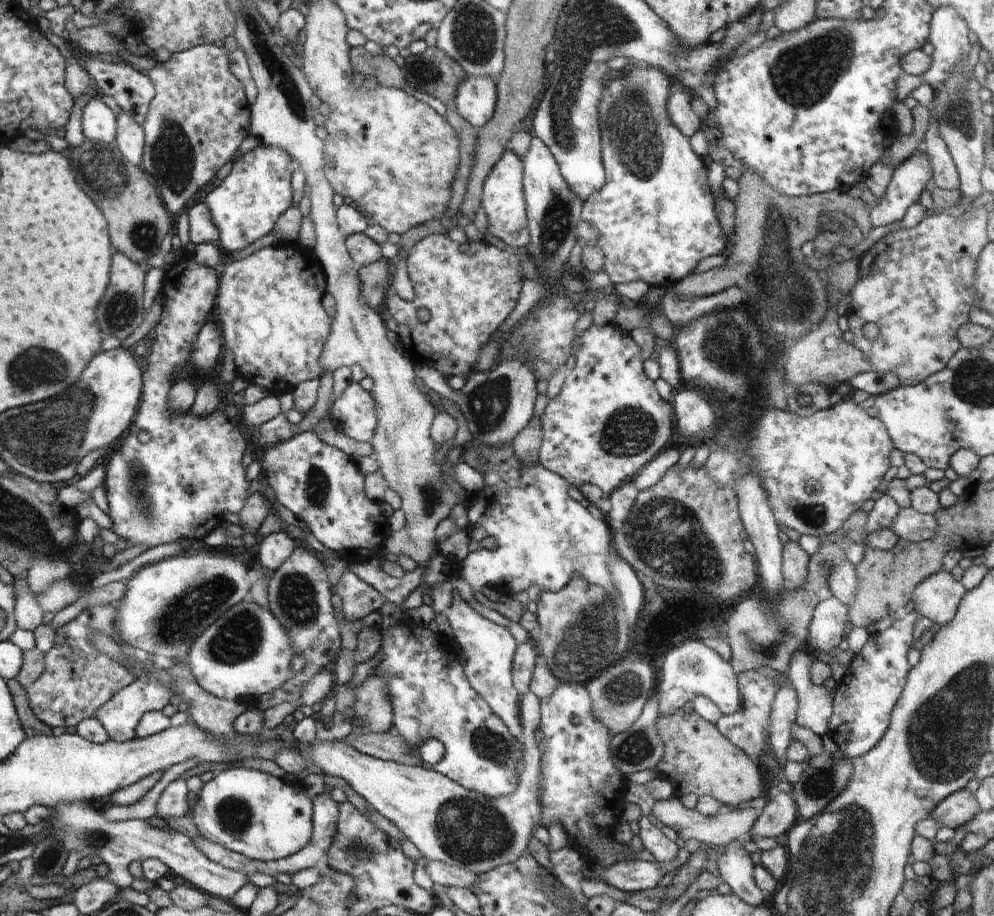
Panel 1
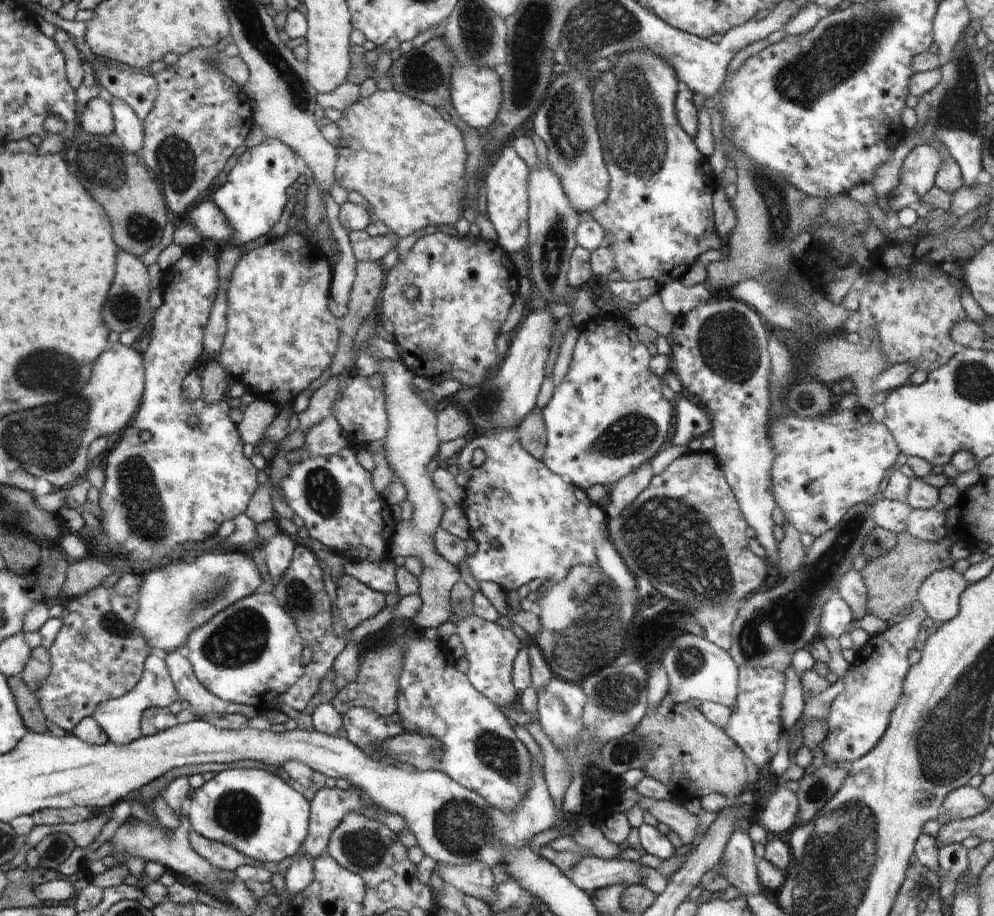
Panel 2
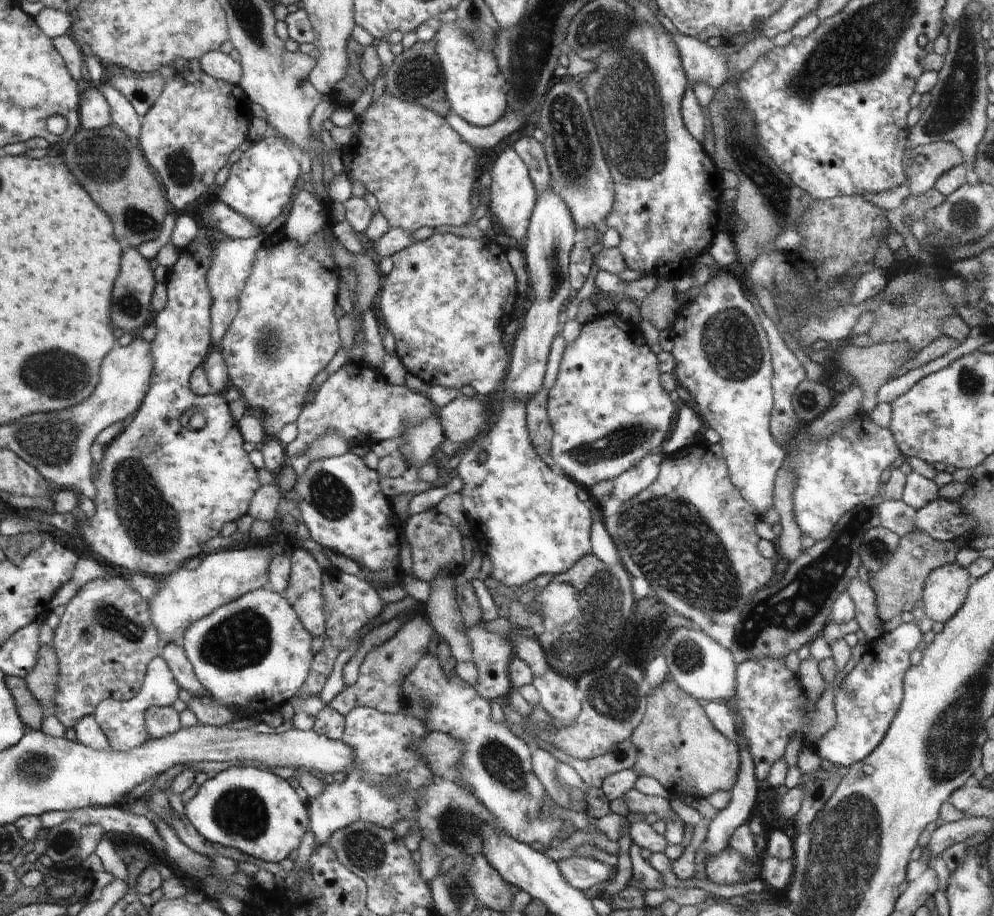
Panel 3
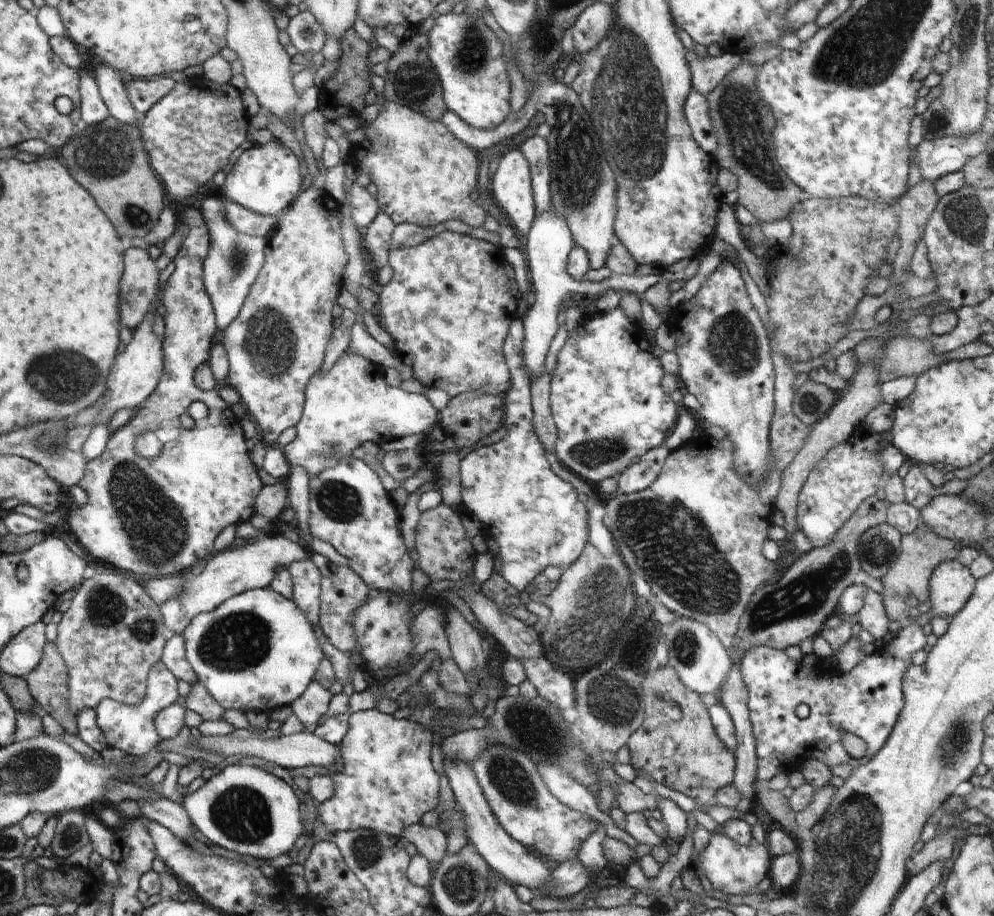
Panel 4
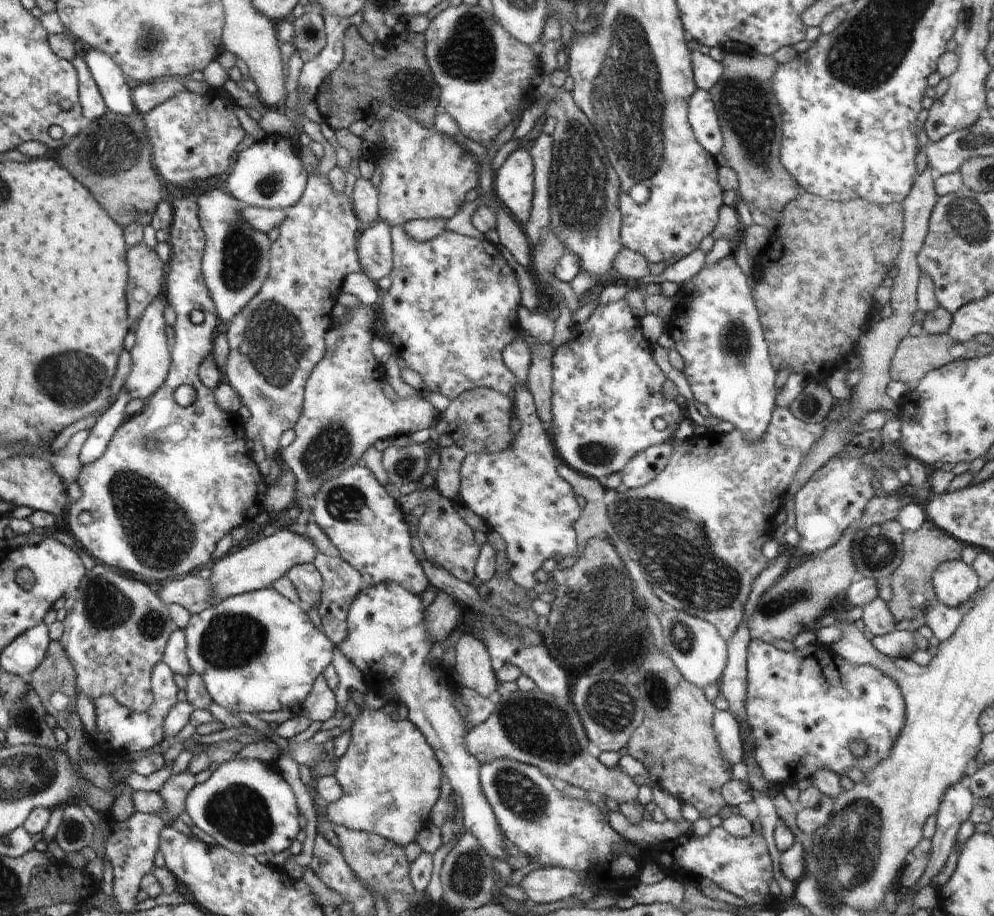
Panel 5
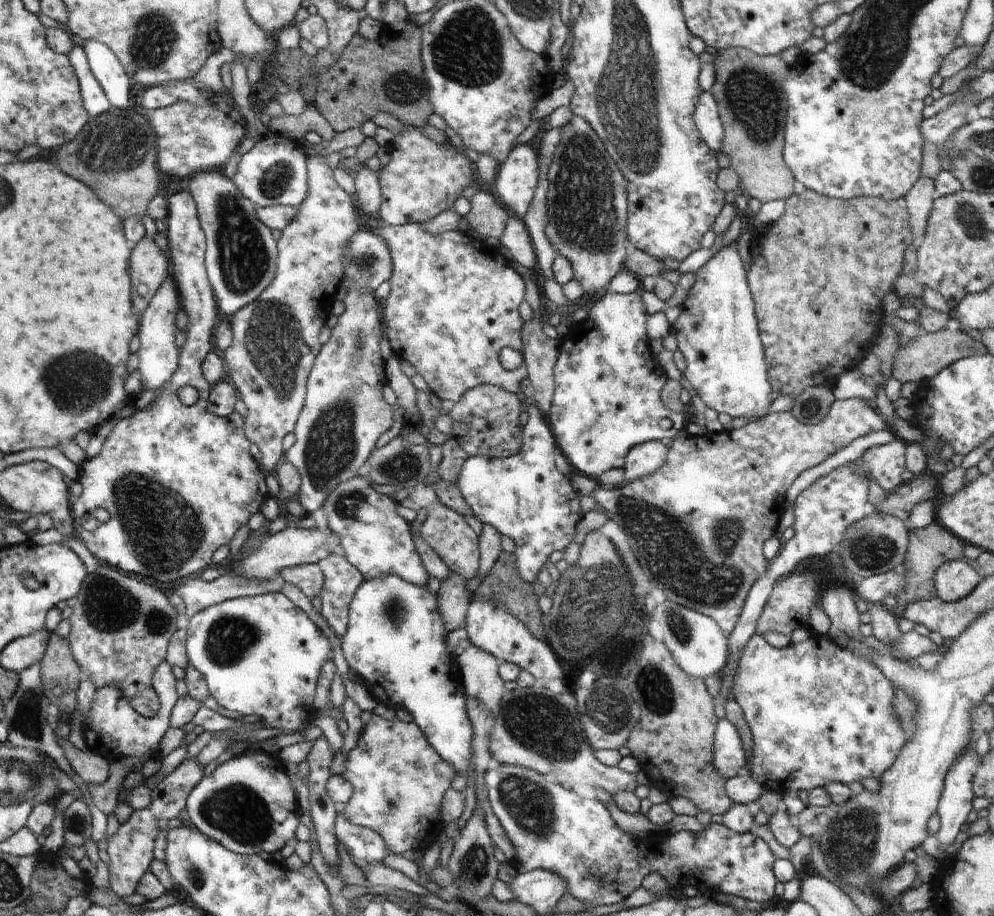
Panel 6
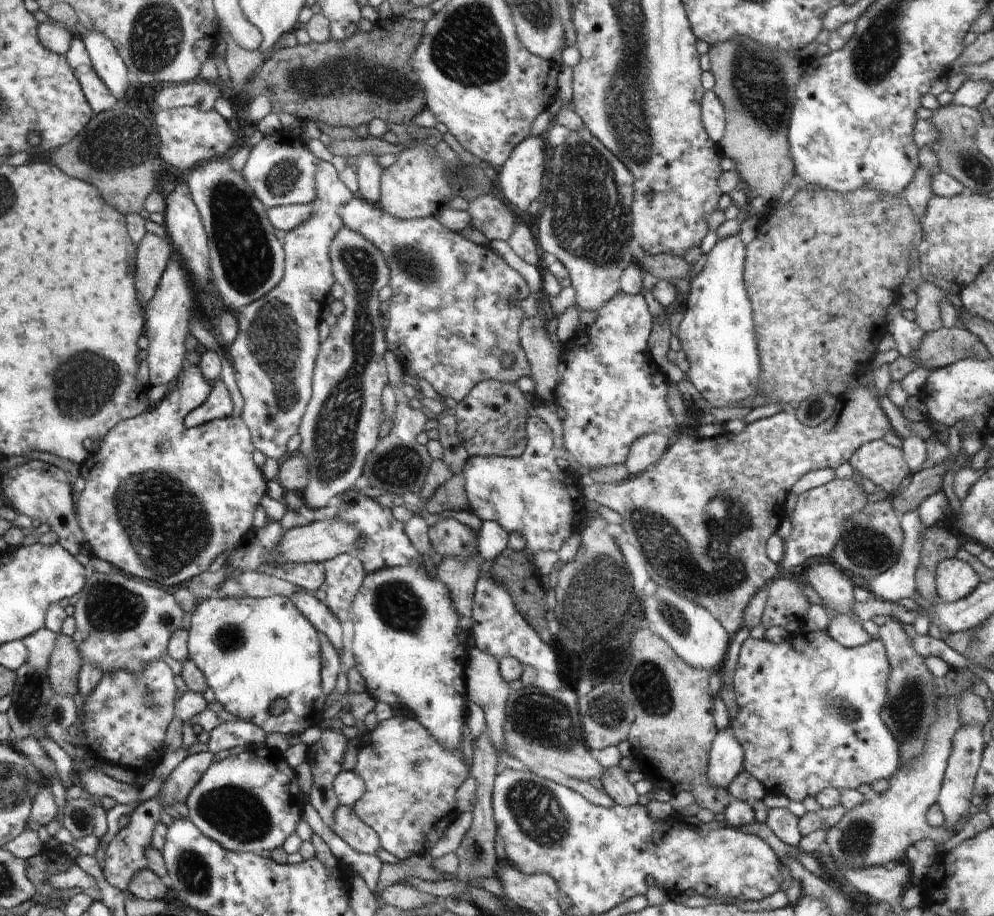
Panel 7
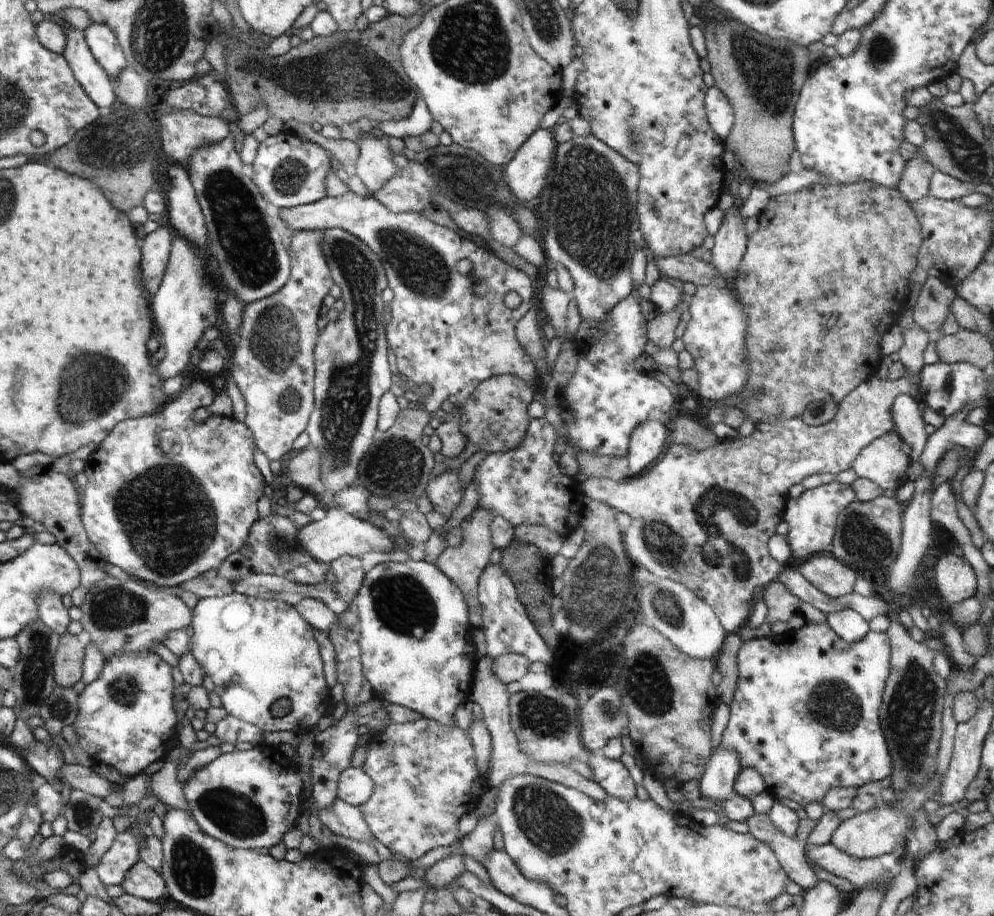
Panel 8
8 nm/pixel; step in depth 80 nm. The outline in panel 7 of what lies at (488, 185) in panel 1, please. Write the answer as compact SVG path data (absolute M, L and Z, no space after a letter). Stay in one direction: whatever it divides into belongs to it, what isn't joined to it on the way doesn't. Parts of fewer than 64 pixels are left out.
M541 135L526 138L518 150L499 170L498 180L502 196L520 210L526 210L532 200L542 192L542 172L544 172L544 140Z

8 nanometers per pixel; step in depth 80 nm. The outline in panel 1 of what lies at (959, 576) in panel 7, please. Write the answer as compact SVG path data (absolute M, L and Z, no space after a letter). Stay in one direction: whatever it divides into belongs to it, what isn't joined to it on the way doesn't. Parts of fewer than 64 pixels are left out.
M942 570L919 582L912 591L911 600L922 618L929 618L942 626L955 617L966 591L950 571Z

